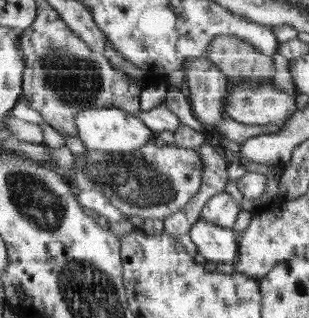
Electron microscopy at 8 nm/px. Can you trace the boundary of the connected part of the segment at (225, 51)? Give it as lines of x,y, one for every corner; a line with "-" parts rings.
219,35
211,44
208,57
225,73
230,84
240,83
242,79
272,79
275,73
274,57
263,54
251,43
234,35

